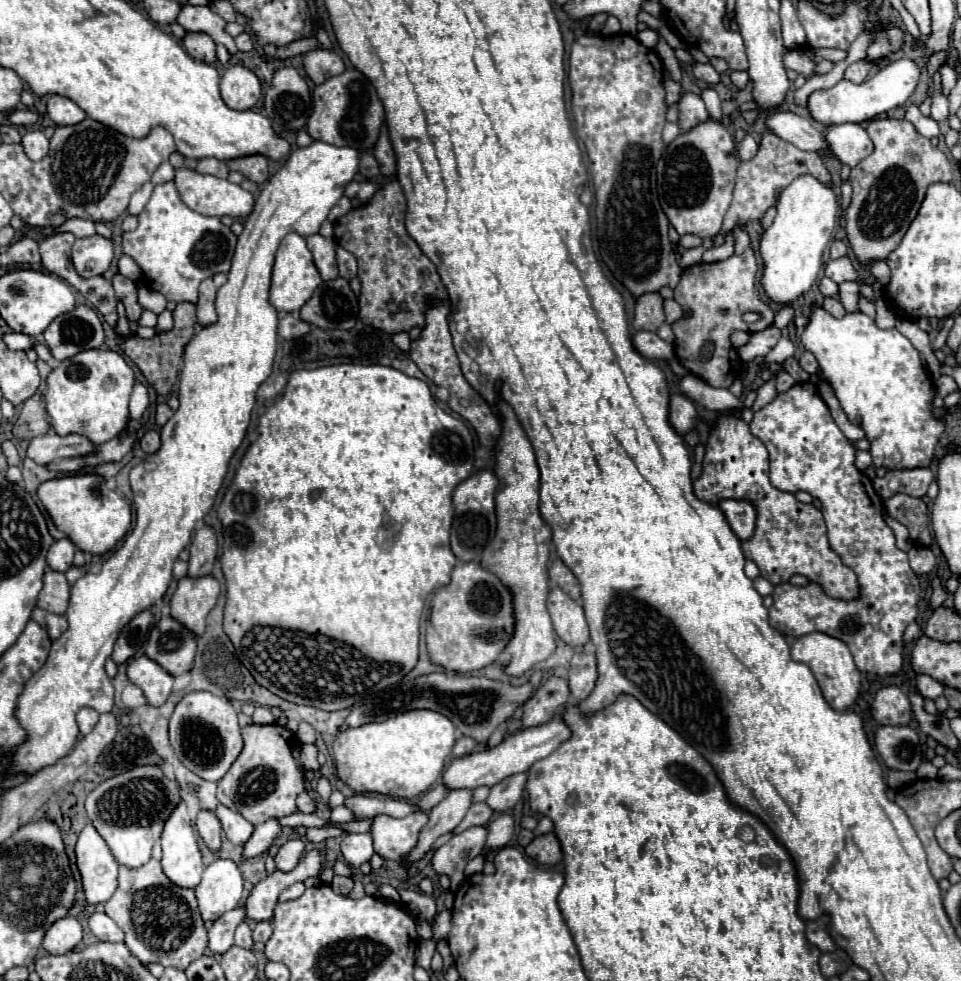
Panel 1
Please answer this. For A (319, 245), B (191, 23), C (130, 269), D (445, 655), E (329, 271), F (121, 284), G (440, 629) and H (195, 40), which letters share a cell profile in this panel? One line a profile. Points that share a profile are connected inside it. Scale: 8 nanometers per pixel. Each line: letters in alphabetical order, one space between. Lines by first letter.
A E
B
C
D G
F
H

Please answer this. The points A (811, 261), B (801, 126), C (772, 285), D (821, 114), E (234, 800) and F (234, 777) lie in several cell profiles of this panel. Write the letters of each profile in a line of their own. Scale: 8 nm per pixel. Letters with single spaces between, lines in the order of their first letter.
A C
B
D
E F

